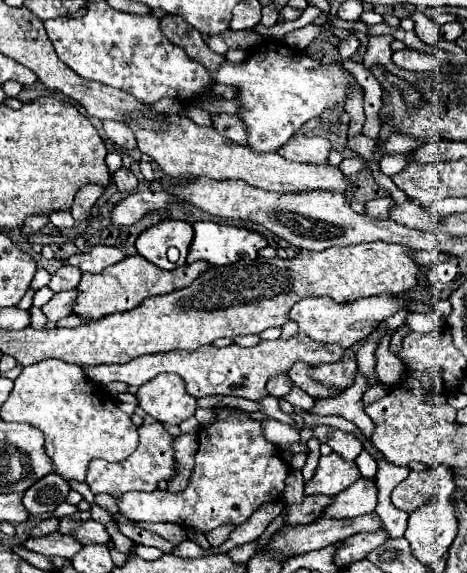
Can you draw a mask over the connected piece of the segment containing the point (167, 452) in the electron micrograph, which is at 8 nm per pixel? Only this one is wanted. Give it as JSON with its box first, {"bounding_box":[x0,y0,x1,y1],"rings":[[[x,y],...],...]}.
{"bounding_box":[86,421,176,497],"rings":[[[156,421],[152,425],[140,425],[138,435],[140,445],[130,457],[126,457],[126,461],[120,463],[108,463],[102,459],[92,461],[86,477],[86,483],[90,485],[92,493],[110,493],[114,497],[120,497],[126,491],[154,491],[158,487],[158,481],[168,481],[176,473],[172,435],[162,427],[162,423]]]}

